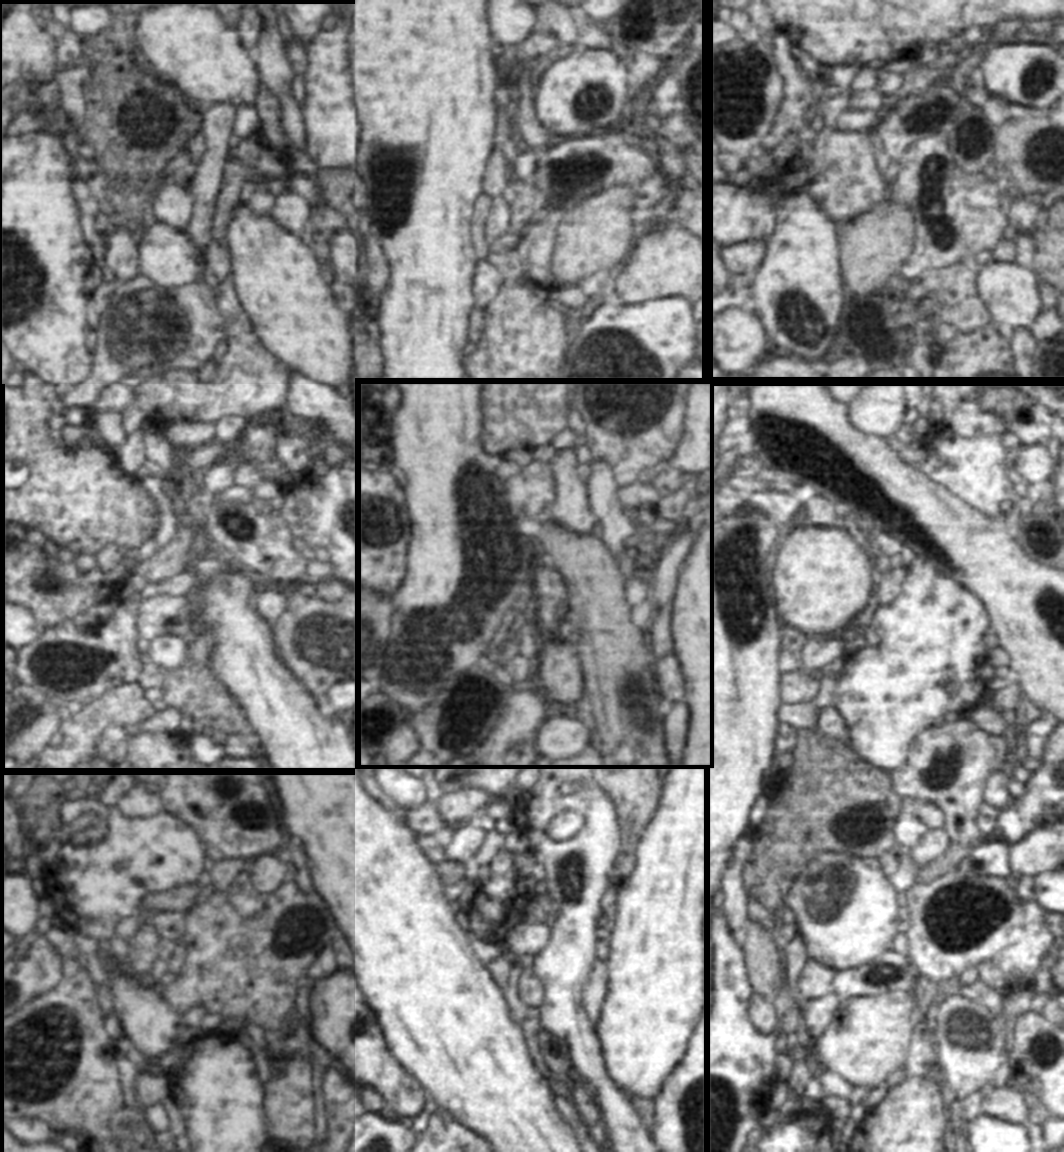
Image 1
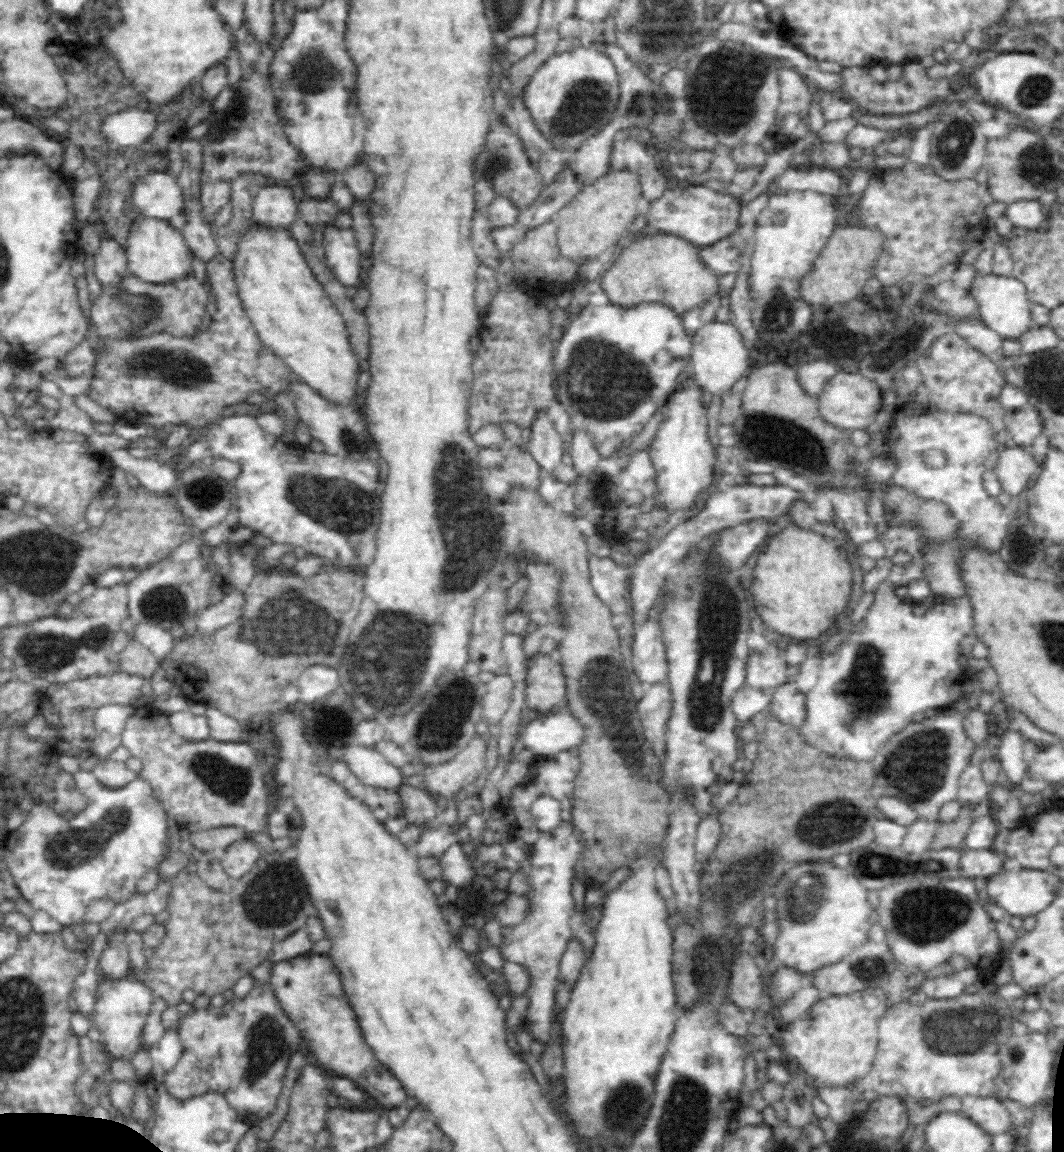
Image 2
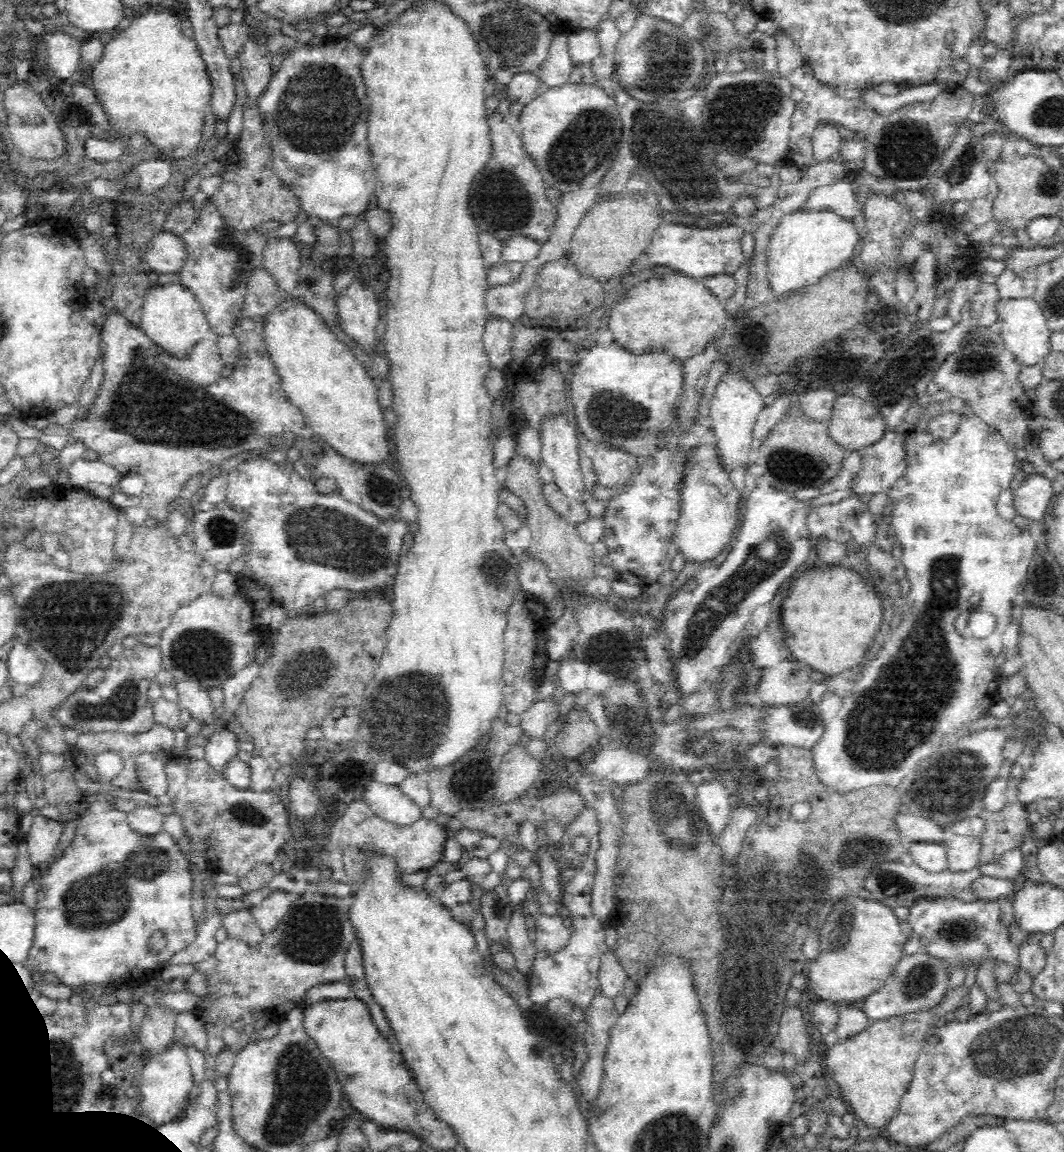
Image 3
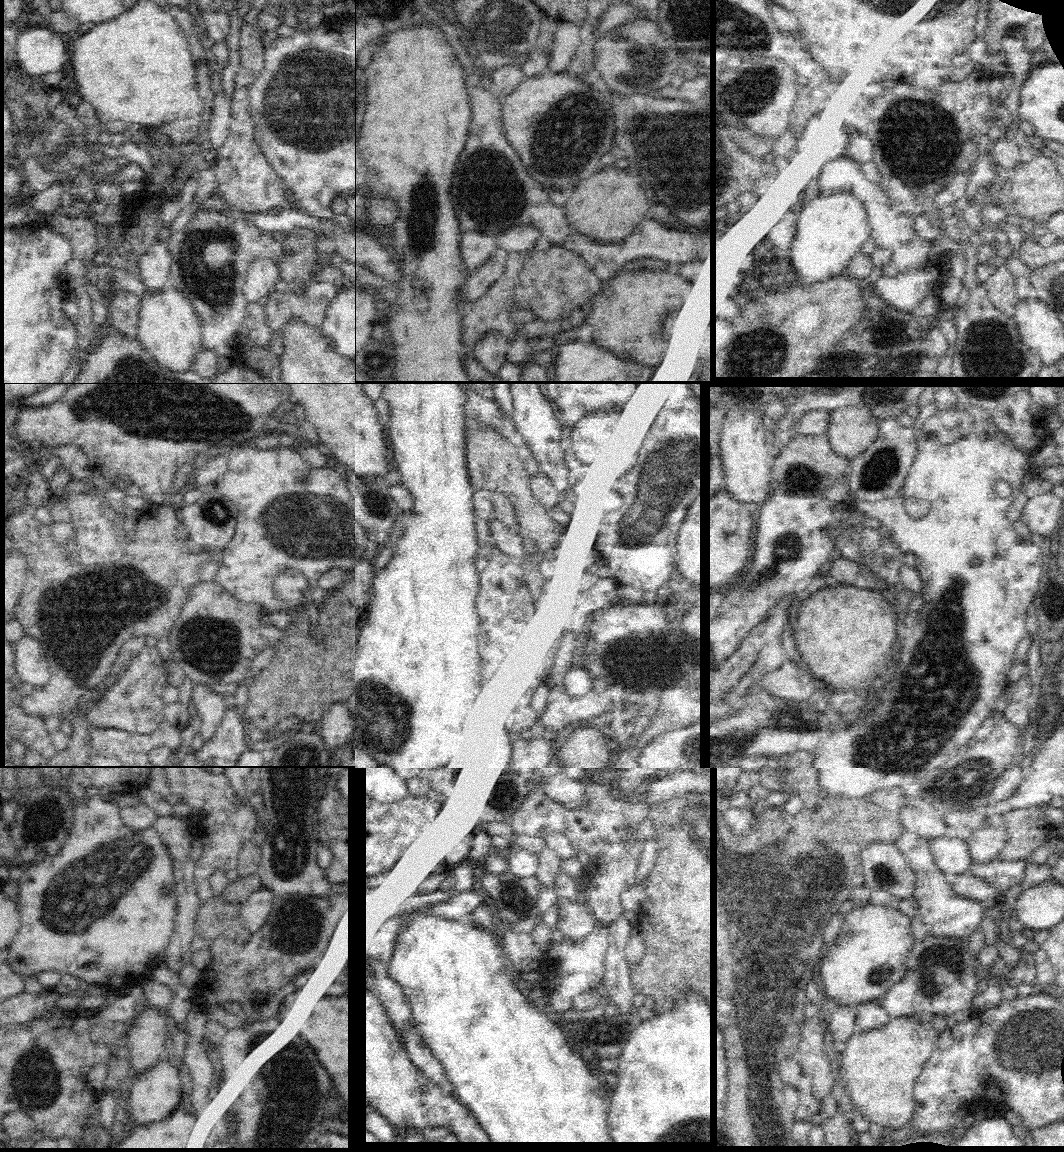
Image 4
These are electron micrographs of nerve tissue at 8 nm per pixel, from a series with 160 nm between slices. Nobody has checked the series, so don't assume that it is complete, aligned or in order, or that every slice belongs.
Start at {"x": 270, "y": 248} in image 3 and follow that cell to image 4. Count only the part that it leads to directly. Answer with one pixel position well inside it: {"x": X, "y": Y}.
{"x": 263, "y": 276}

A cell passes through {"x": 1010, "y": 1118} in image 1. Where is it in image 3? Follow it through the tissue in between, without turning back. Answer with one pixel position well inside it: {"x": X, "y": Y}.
{"x": 1039, "y": 1141}

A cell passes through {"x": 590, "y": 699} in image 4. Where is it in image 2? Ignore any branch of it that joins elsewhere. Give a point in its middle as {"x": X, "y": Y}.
{"x": 496, "y": 701}

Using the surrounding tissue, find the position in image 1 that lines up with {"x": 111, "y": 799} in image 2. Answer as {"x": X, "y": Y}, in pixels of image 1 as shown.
{"x": 138, "y": 825}

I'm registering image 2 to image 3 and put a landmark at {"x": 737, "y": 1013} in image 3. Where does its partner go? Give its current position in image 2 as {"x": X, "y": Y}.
{"x": 698, "y": 984}

